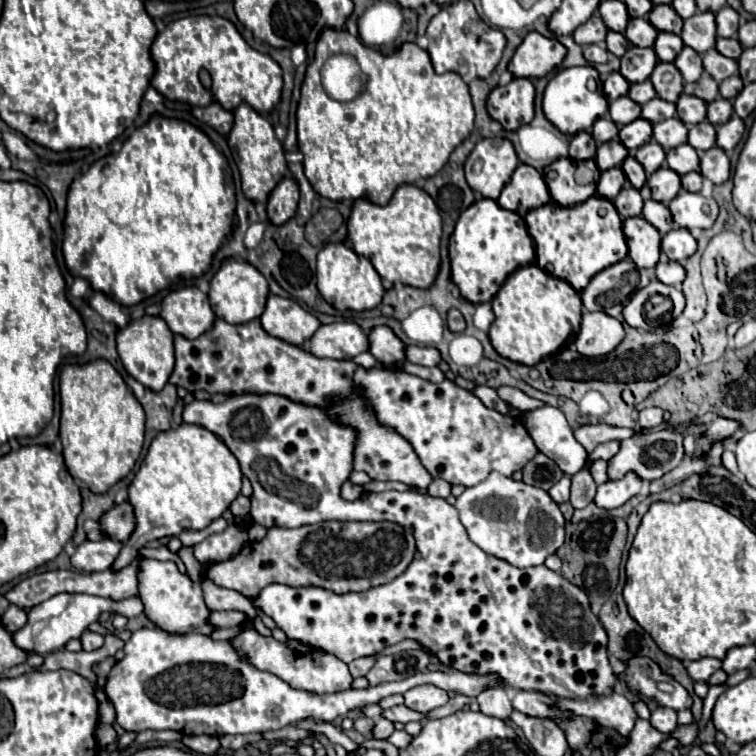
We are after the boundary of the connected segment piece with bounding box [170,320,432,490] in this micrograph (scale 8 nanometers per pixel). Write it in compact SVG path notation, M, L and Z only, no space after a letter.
M216 320L214 328L210 330L210 336L200 336L200 338L196 338L196 340L188 340L188 338L184 338L184 336L174 336L174 348L176 348L176 366L174 366L174 372L172 372L172 376L170 376L170 382L172 382L174 386L186 388L186 390L190 390L190 392L194 392L194 390L206 390L208 394L232 394L232 396L234 396L234 394L284 394L284 398L288 398L290 402L300 402L300 404L306 404L306 406L320 406L320 408L326 410L326 414L328 414L332 420L336 420L336 422L340 422L340 424L344 424L344 426L352 426L352 430L356 430L356 450L354 450L354 454L352 454L352 468L354 468L354 470L366 472L372 480L396 480L396 482L402 482L402 484L418 486L420 490L426 490L428 484L432 482L430 472L420 464L420 458L416 456L412 444L410 444L406 438L402 438L400 434L396 434L396 430L392 430L390 426L380 426L380 422L376 422L376 416L372 414L372 408L368 406L368 402L364 402L364 390L360 390L360 388L352 382L352 376L354 376L354 372L358 370L358 364L356 364L356 362L352 362L352 360L316 358L316 356L314 356L312 352L308 352L308 350L302 350L302 348L298 348L298 346L294 346L294 344L288 344L288 342L284 342L284 340L280 340L280 338L270 336L270 334L260 326L260 320L252 320L252 322L244 324L244 326L232 326L232 324L226 324L224 320Z

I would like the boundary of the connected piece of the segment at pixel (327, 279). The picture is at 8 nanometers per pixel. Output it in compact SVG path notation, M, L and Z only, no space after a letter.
M326 244L318 252L318 266L316 266L316 278L318 278L318 290L322 298L334 306L336 310L372 310L382 302L384 286L380 274L374 270L372 262L360 254L356 254L346 244Z

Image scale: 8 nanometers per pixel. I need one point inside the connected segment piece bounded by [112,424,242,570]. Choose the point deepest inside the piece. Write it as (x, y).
(189, 478)

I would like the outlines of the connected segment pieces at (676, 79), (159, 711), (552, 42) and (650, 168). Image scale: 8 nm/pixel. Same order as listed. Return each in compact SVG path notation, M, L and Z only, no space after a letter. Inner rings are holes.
M666 62L656 64L656 68L650 76L650 82L654 84L656 94L668 102L676 102L678 96L682 94L682 86L684 86L684 80L682 80L682 74L678 72L678 68L674 64L666 64Z
M140 628L132 632L130 640L124 644L124 658L114 664L106 680L106 694L116 708L116 722L128 732L142 730L176 730L180 734L252 734L278 730L290 724L298 724L300 720L316 720L316 722L332 722L336 716L350 714L352 710L360 710L364 704L376 704L380 698L390 694L404 694L406 690L418 684L434 684L446 692L464 694L476 698L486 688L506 688L502 678L496 674L464 674L464 672L424 672L414 674L412 678L400 682L388 682L370 686L366 690L344 690L344 694L308 694L306 690L296 690L288 682L280 680L270 672L262 672L256 666L248 664L240 658L238 650L230 642L214 642L206 634L168 634L160 628ZM276 706L276 718L268 718L268 708Z
M530 32L516 48L508 70L512 76L542 78L552 72L566 56L566 48L556 38L546 38L538 32Z
M650 140L648 144L640 146L640 148L634 152L634 158L644 166L646 174L650 176L650 174L656 172L660 166L664 166L664 162L666 162L666 152L664 152L664 148L662 148L656 140Z

